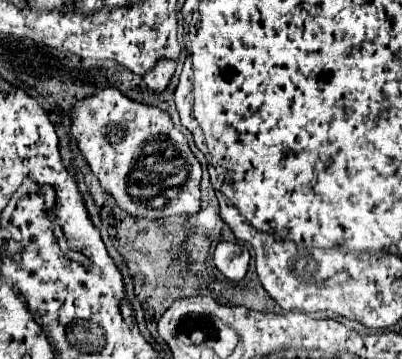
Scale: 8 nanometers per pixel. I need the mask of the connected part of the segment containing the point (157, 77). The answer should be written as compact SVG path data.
M162 59L162 61L158 61L158 65L154 65L154 69L150 69L150 73L144 75L144 83L154 93L162 93L174 75L174 69L176 69L174 59Z

